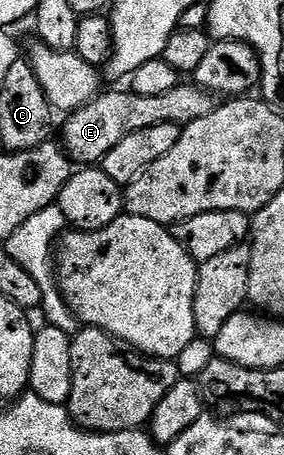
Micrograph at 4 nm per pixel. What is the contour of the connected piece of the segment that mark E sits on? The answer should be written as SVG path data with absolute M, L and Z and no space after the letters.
M190 81L179 82L177 87L168 89L168 93L160 93L156 97L144 97L129 89L106 89L88 105L65 116L66 124L62 127L60 142L75 164L98 165L108 149L113 149L119 141L124 141L128 133L136 133L136 129L148 129L148 125L165 123L183 128L192 121L200 121L200 117L208 117L208 113L212 113L215 106L215 96Z

